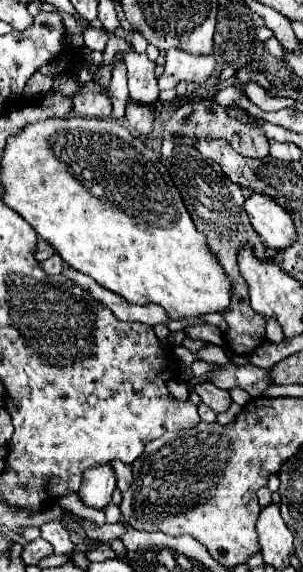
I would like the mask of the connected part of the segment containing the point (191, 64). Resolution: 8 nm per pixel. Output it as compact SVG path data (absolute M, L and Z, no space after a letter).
M171 48L167 52L165 72L157 78L157 86L159 90L169 90L175 88L179 80L203 84L215 72L215 66L217 62L211 56L193 56L185 50Z

